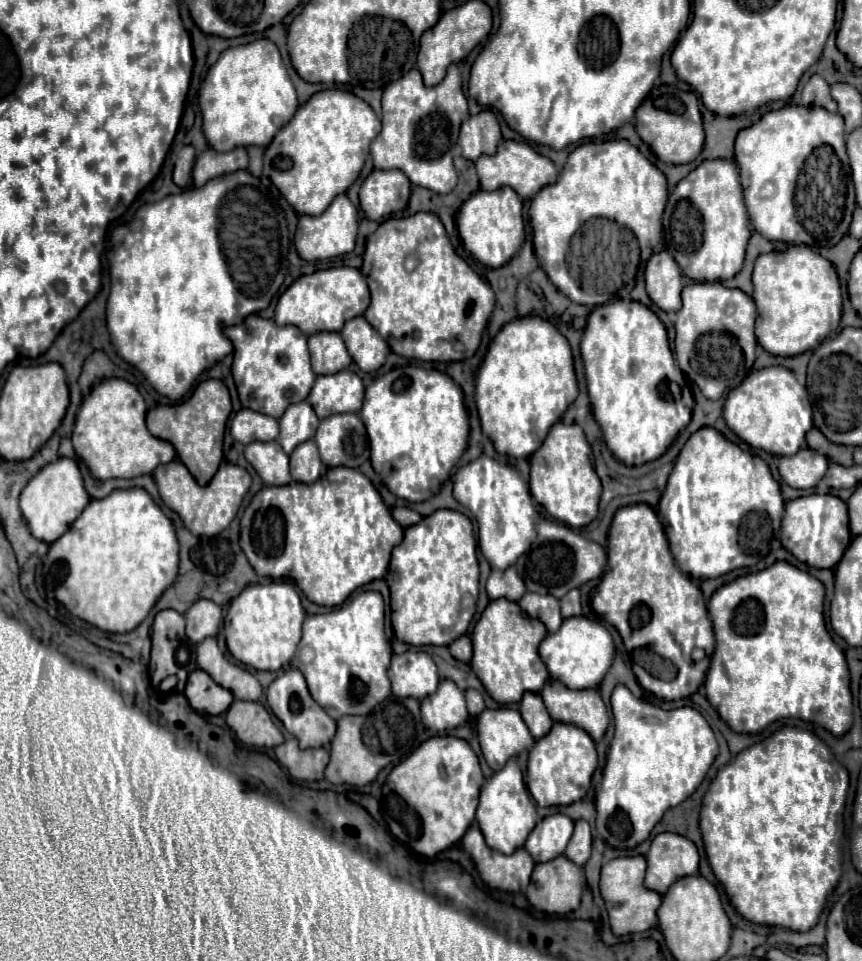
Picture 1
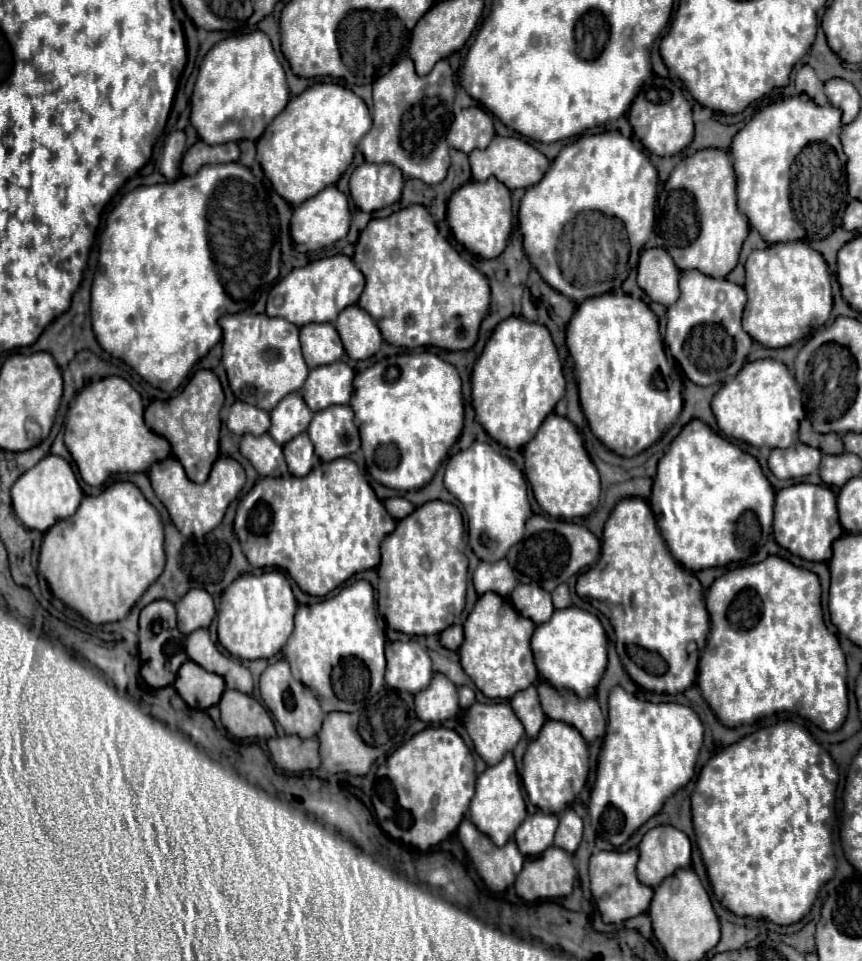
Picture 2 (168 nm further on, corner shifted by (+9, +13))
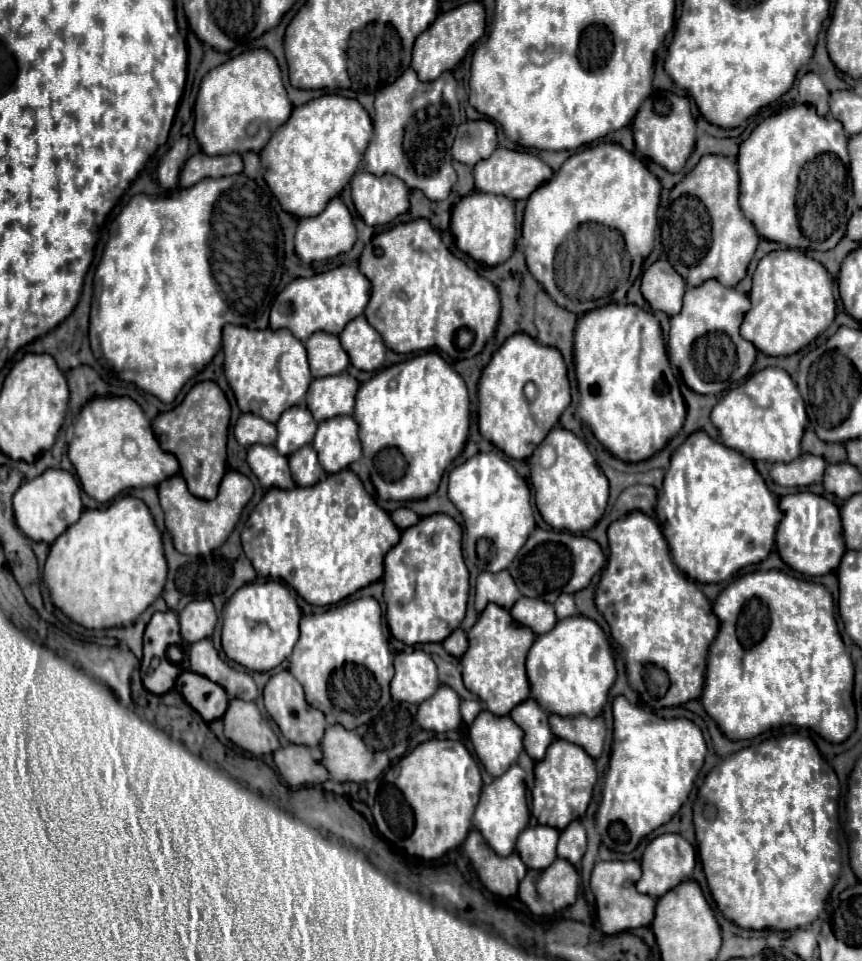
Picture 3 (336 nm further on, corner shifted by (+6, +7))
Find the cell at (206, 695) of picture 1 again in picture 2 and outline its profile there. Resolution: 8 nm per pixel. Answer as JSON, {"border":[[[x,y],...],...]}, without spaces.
{"border":[[[187,661],[177,671],[177,679],[173,687],[191,709],[205,711],[211,705],[219,703],[225,691],[225,681],[215,673],[207,673],[201,665]]]}

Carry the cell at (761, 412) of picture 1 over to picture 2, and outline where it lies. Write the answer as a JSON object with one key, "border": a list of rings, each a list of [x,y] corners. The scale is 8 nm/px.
{"border":[[[775,359],[747,363],[729,383],[725,383],[711,401],[719,429],[753,447],[787,449],[797,439],[799,421],[805,417],[799,387],[789,369]]]}

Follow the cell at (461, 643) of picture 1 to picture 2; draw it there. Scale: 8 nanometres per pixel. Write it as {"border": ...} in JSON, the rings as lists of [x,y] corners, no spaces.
{"border":[[[451,625],[439,635],[439,639],[441,639],[441,645],[445,649],[457,651],[461,647],[461,643],[463,643],[463,627],[461,625]]]}

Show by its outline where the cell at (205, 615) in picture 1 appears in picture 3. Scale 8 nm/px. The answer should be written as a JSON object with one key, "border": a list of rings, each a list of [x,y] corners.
{"border":[[[210,599],[194,601],[184,607],[180,613],[180,635],[186,643],[196,643],[198,639],[206,639],[212,635],[216,627],[216,609]]]}

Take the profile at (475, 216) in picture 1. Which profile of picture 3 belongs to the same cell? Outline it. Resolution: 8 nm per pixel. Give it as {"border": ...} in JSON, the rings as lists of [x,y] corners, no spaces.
{"border":[[[472,191],[462,197],[452,209],[452,225],[450,225],[456,245],[460,251],[468,253],[472,259],[484,265],[500,265],[510,259],[516,241],[516,217],[514,203],[502,195],[490,195],[482,191]]]}

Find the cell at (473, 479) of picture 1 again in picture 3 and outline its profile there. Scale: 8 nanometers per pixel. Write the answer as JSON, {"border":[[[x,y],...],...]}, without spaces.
{"border":[[[494,451],[478,453],[448,475],[448,497],[466,523],[466,555],[480,571],[506,569],[534,529],[530,487],[516,469]]]}

